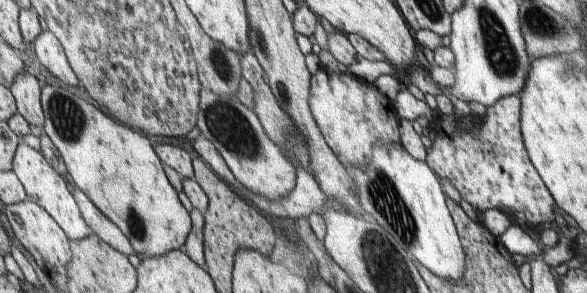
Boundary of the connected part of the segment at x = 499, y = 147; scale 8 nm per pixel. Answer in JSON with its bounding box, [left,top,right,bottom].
[428,94,557,234]

